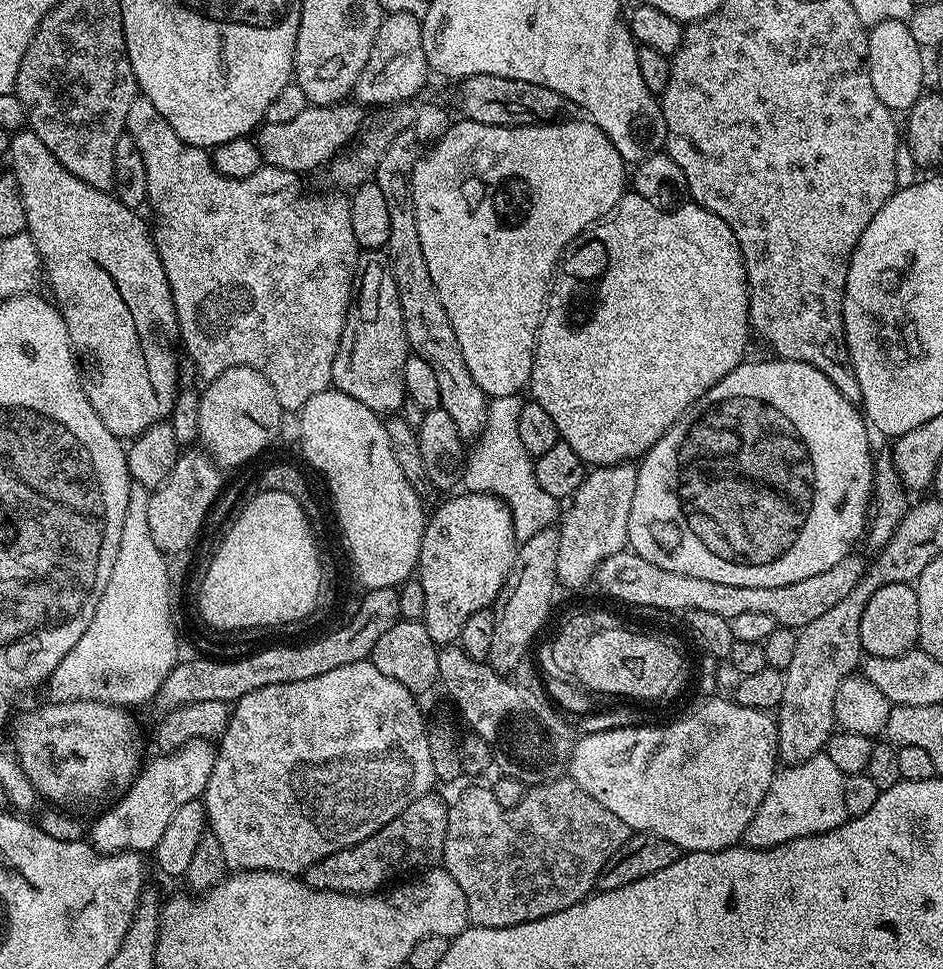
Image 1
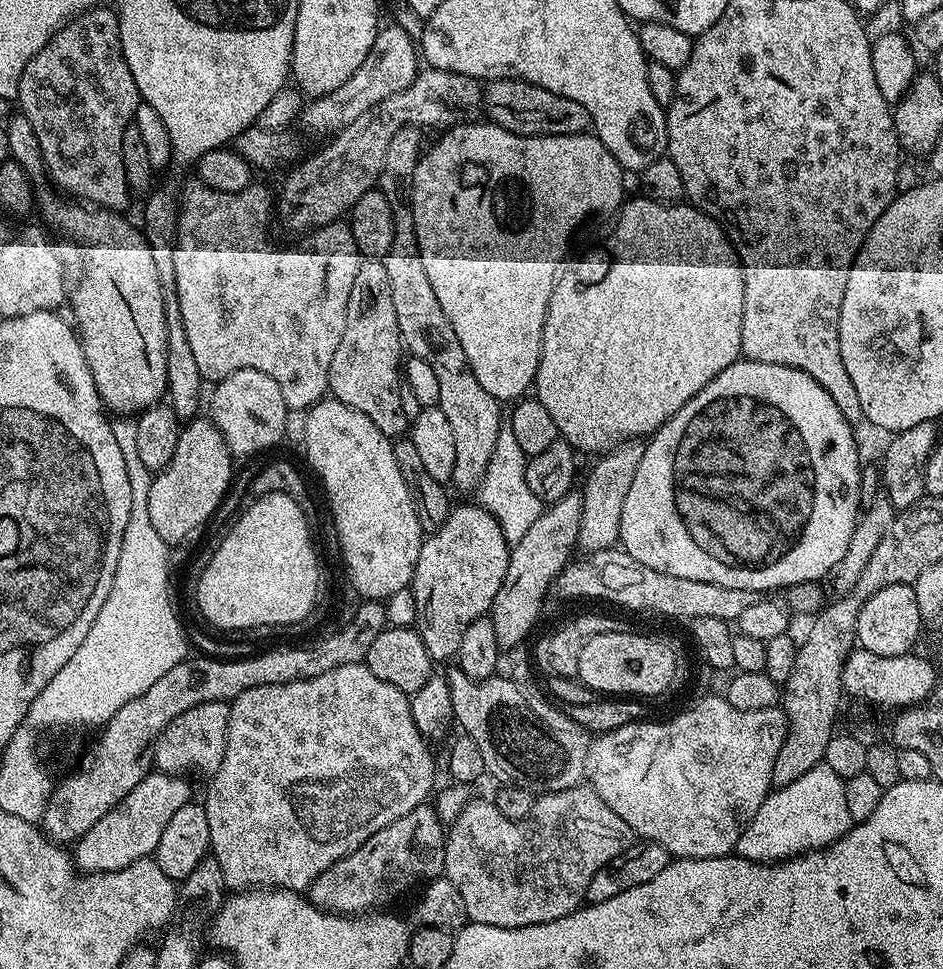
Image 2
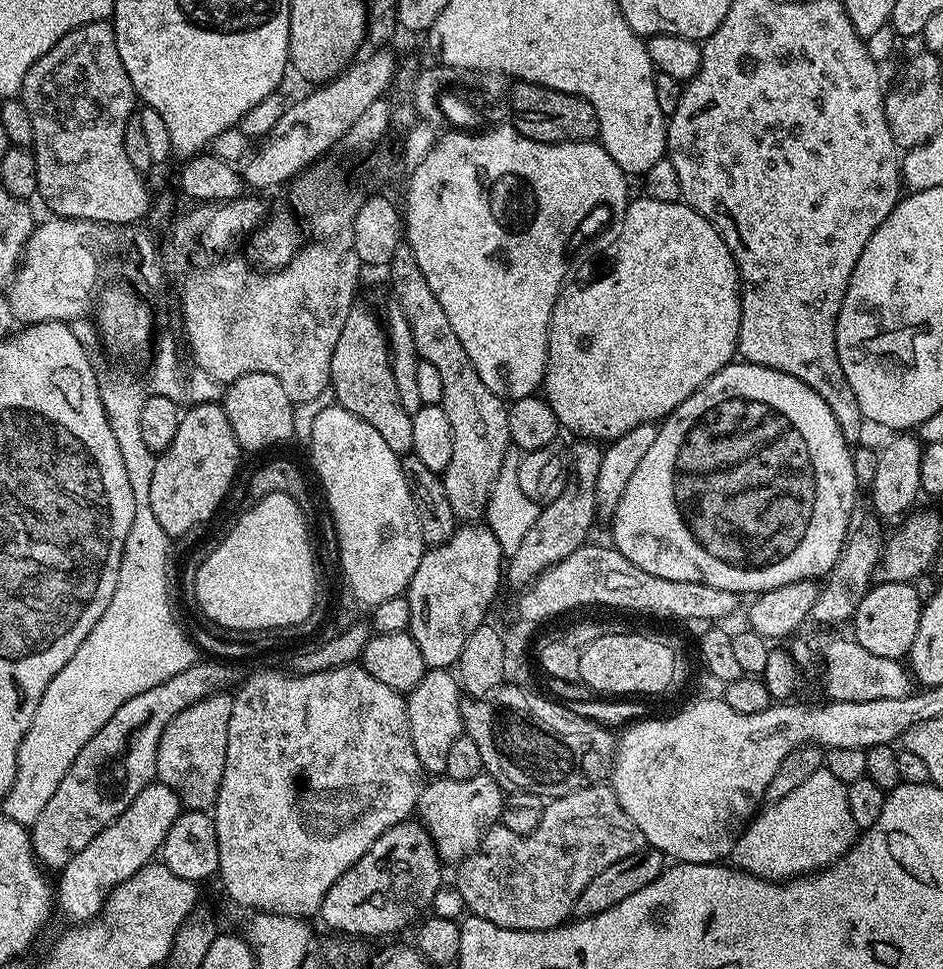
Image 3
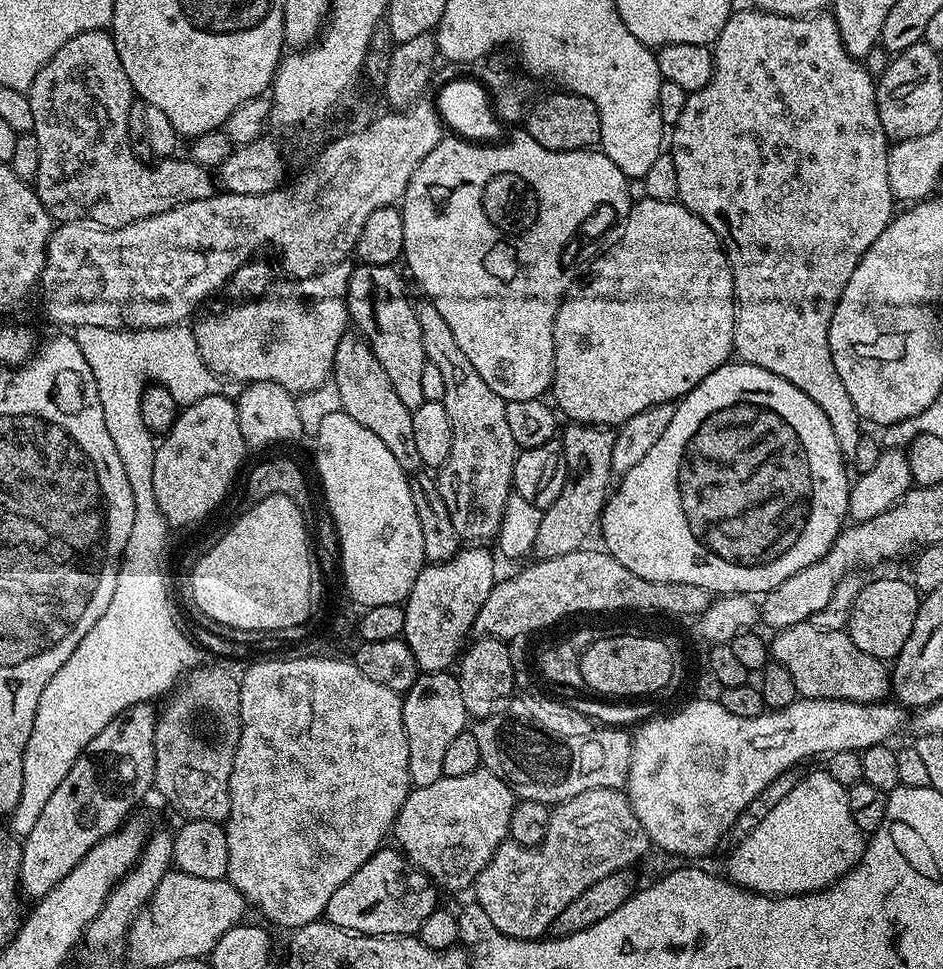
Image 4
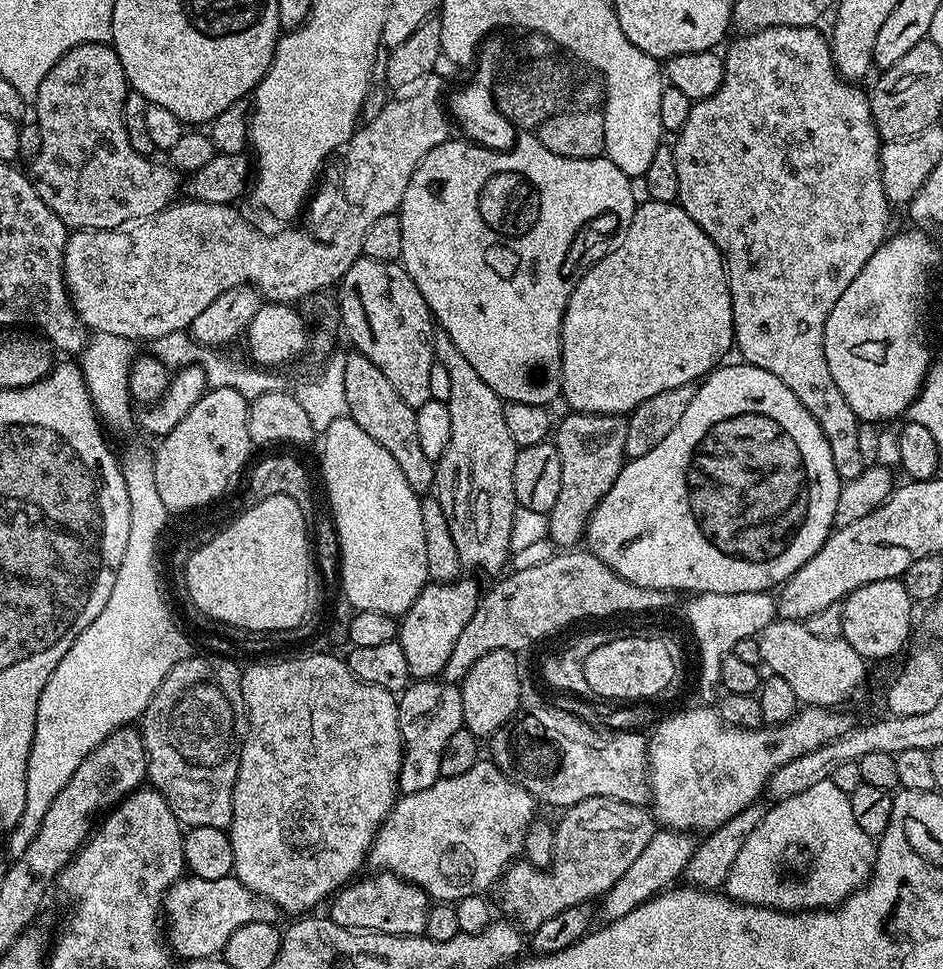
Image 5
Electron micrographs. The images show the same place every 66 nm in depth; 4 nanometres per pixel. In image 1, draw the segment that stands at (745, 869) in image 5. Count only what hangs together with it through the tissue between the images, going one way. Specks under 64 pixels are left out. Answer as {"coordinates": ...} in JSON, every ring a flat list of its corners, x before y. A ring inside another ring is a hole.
{"coordinates":[[827,754,815,756,801,764,781,767,772,777,770,790,766,798,762,798,762,806,758,806,758,814,754,814,744,835,743,843,749,848,773,848,799,836,816,836,820,832,829,832,842,826,845,820,849,819,846,801,842,799,844,778,838,766,830,762]]}

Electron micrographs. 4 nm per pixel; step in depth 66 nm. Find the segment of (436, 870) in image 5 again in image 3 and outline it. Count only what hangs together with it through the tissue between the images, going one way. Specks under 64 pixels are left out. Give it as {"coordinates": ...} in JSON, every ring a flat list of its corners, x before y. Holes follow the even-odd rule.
{"coordinates":[[487,774,465,780,436,778,420,789,415,815,428,829,428,835,436,843,436,853,445,865,459,865,460,861,480,843,485,828,500,819,500,811,506,797,505,789]]}

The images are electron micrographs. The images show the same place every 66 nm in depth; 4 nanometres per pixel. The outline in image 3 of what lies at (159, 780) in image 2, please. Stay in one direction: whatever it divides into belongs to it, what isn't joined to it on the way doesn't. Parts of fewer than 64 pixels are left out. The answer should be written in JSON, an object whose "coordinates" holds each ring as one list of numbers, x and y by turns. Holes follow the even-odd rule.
{"coordinates":[[159,782,147,784,122,810,122,814,102,834,98,834,83,848,66,862,66,866,59,873,60,885,54,888,54,904,68,922,87,922,99,917,104,908,104,901,119,884,126,882,142,866,153,863,154,857,164,845,166,834,170,826,180,817,182,805,180,795,170,786]]}

